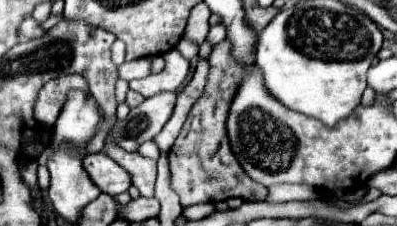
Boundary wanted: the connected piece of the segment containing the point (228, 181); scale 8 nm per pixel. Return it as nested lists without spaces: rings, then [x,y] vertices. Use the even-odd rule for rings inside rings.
[[[223,40],[217,46],[213,46],[213,52],[209,56],[209,76],[205,90],[193,104],[187,122],[169,154],[171,188],[179,194],[183,208],[203,202],[229,200],[229,198],[241,198],[245,202],[263,202],[269,196],[269,190],[265,186],[253,182],[245,174],[245,170],[241,170],[239,162],[233,158],[231,152],[223,152],[221,156],[217,154],[221,144],[227,142],[225,114],[229,108],[229,98],[233,98],[233,90],[241,80],[241,68],[237,66],[229,50],[231,50],[229,40]],[[219,194],[229,194],[229,196],[219,196]]]

